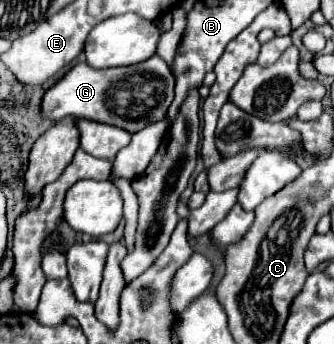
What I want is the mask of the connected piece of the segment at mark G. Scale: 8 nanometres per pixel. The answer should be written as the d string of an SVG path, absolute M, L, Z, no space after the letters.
M157 53L145 63L117 69L93 69L87 63L77 63L45 91L41 99L41 115L45 115L49 121L59 121L65 117L91 119L97 123L121 127L133 135L167 117L167 109L173 101L173 87L173 73Z

